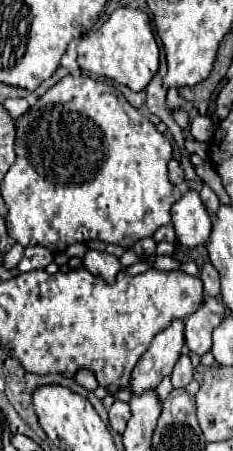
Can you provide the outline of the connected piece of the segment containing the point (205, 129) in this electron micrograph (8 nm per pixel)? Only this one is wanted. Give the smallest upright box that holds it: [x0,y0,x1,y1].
[191,115,213,143]

